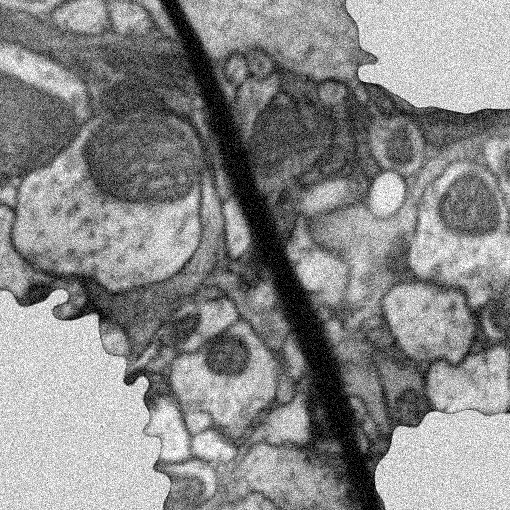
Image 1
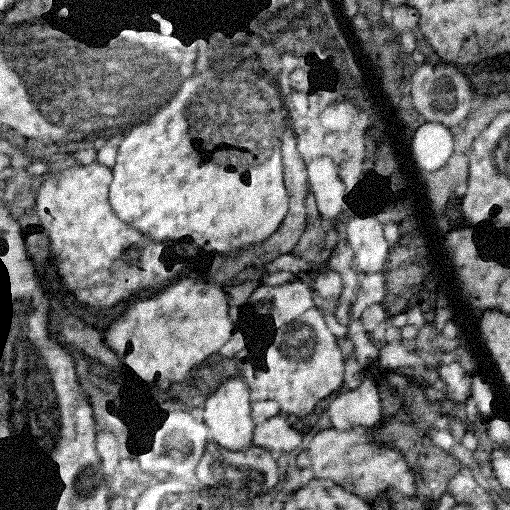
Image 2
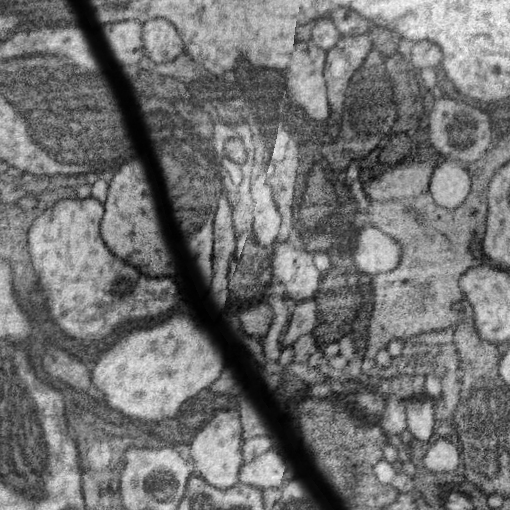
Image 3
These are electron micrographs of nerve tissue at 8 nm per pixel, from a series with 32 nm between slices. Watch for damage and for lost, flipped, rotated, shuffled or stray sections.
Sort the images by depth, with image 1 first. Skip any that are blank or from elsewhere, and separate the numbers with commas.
1, 2, 3

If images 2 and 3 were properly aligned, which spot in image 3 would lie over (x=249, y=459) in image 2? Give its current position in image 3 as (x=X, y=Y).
(x=236, y=498)

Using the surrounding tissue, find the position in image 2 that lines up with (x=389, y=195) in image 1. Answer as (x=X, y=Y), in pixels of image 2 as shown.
(x=435, y=146)

